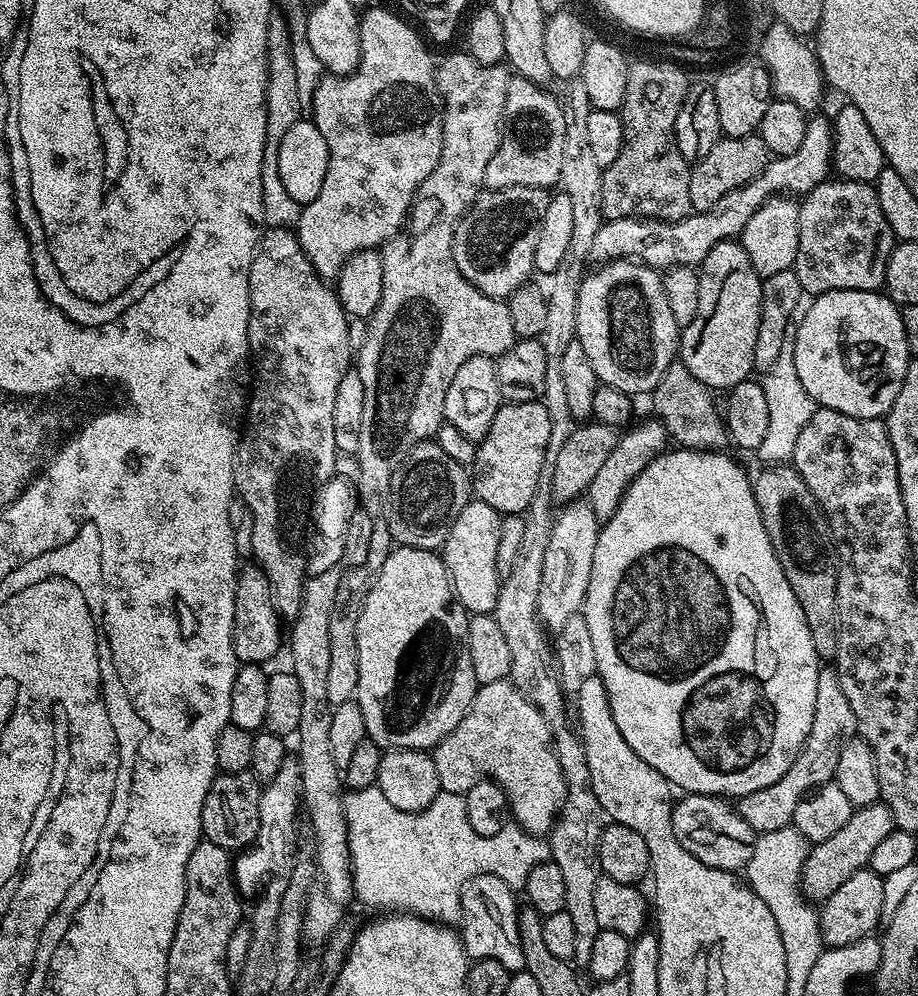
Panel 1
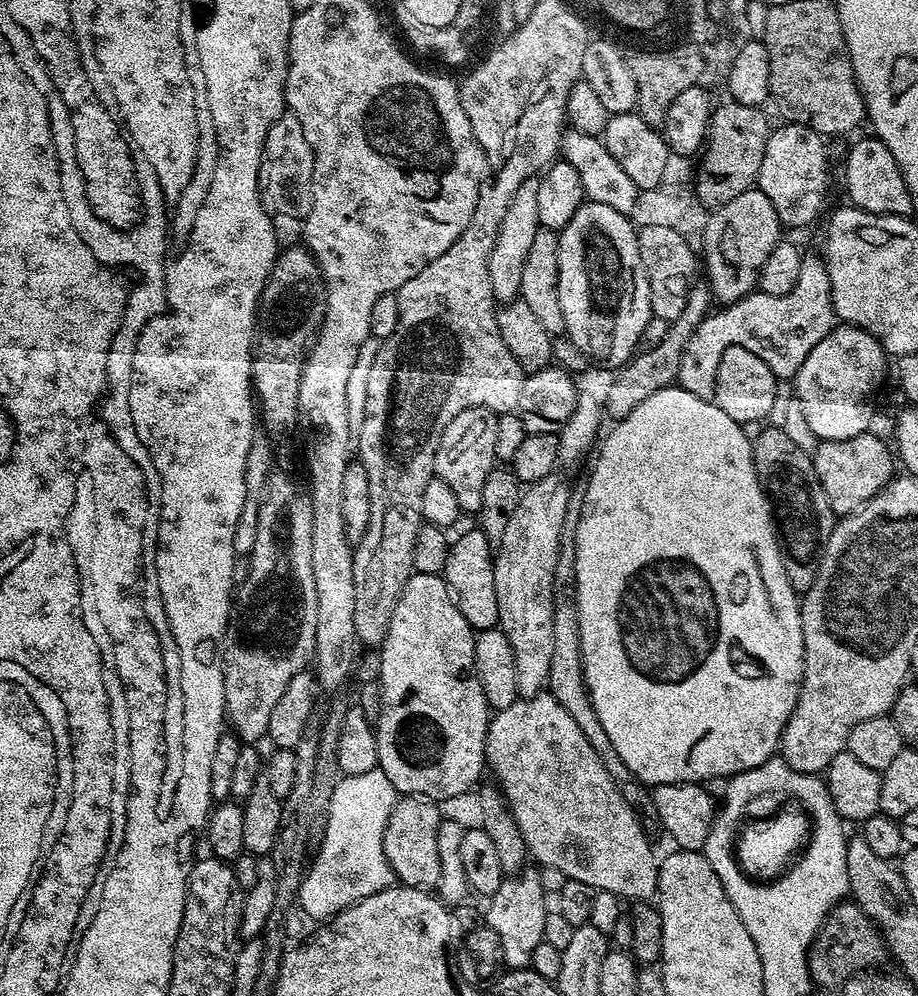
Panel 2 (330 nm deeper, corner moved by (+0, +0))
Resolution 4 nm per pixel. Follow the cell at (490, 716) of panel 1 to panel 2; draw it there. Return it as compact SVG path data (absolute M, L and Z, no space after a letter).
M547 690L539 692L536 696L526 696L518 698L510 706L499 709L488 721L488 733L486 734L486 746L484 747L484 759L486 768L489 773L493 772L495 783L503 792L506 802L516 821L518 830L522 830L522 838L526 838L528 855L533 861L537 860L540 866L555 866L556 869L562 870L568 879L586 882L596 892L609 892L619 896L628 902L648 902L656 896L656 887L658 886L658 856L652 853L652 844L649 833L645 832L641 818L637 815L635 809L623 800L619 786L612 780L607 773L606 767L602 766L599 756L594 752L593 746L587 741L585 734L578 728L578 723L561 702L555 700Z

